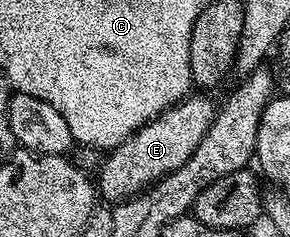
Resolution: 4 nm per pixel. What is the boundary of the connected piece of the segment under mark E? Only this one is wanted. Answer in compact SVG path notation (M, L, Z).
M194 93L169 107L162 115L158 115L151 123L146 123L122 140L110 155L101 160L97 168L96 191L99 196L113 201L125 201L142 194L148 187L154 186L159 179L180 169L196 153L206 131L214 123L216 103L205 99L205 94Z

